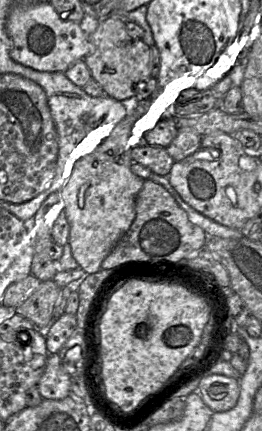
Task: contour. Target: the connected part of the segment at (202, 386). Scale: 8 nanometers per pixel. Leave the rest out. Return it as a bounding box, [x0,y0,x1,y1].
[198,374,240,412]

